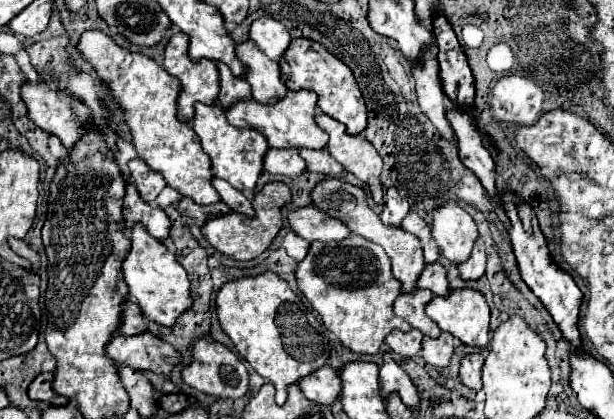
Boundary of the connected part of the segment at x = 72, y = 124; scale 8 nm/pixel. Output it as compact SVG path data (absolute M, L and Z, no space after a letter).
M29 83L23 85L21 97L23 97L23 101L25 101L27 109L29 109L31 121L35 121L35 125L39 125L45 133L59 137L65 149L73 149L75 147L75 143L83 137L83 133L87 131L87 125L93 119L93 113L89 111L89 107L85 103L77 101L71 95L65 95L59 89L49 87L47 83L41 83L37 87L35 85L29 85Z

